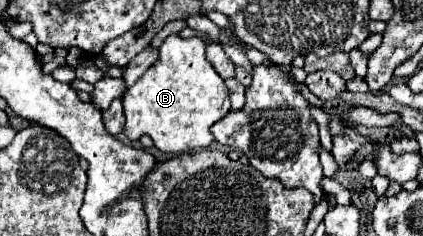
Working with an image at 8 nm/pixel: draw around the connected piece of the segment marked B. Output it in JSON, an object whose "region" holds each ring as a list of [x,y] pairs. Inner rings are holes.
{"region":[[[179,34],[167,36],[165,42],[159,48],[159,58],[153,66],[147,68],[147,72],[123,94],[123,112],[125,112],[125,130],[123,134],[131,140],[141,138],[143,134],[149,134],[153,138],[153,144],[167,154],[183,154],[191,150],[201,150],[213,144],[213,134],[209,132],[211,124],[217,122],[217,118],[225,116],[231,108],[229,104],[229,92],[223,82],[223,78],[213,70],[205,56],[207,44],[201,38],[181,38]]]}

